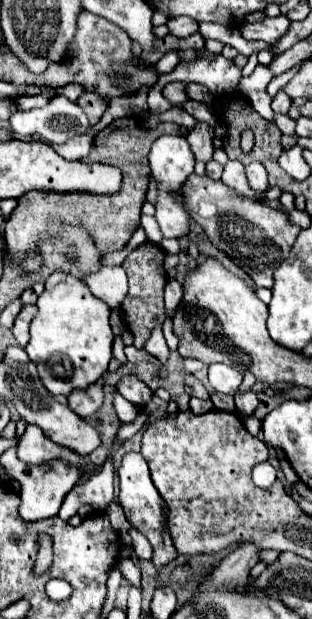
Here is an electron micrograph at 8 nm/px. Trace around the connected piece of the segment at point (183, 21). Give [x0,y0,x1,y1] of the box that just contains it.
[166,16,198,38]

